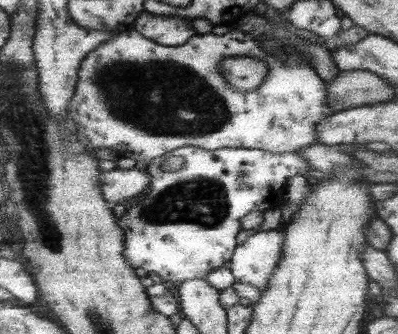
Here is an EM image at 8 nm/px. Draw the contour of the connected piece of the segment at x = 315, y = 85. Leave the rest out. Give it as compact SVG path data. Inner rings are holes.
M135 28L116 33L82 63L79 81L69 108L69 119L79 128L86 148L112 149L119 157L150 164L183 147L205 150L242 148L285 154L319 144L318 125L335 114L328 106L327 82L306 61L290 63L266 54L253 34L232 30L222 36L196 33L182 46L164 46ZM253 56L266 62L269 73L256 91L236 91L221 71L221 62L230 57Z

